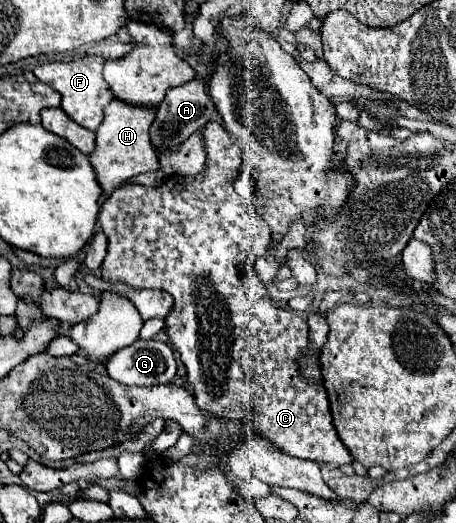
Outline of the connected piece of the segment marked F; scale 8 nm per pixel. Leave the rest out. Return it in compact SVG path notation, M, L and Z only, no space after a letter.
M87 56L87 60L77 60L77 62L47 62L43 66L37 66L33 74L61 94L61 108L63 112L67 112L71 120L75 120L87 130L97 130L99 124L103 122L103 110L113 98L111 90L107 88L101 76L103 64L105 64L103 58Z

